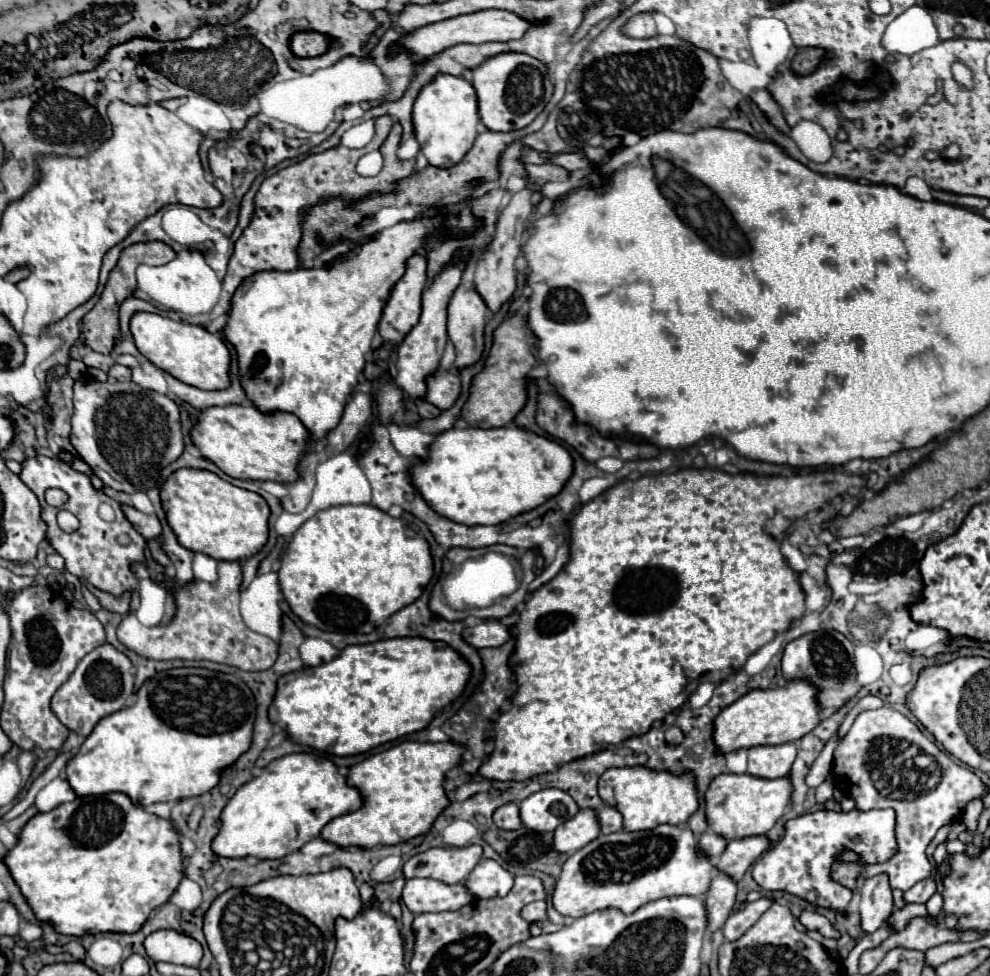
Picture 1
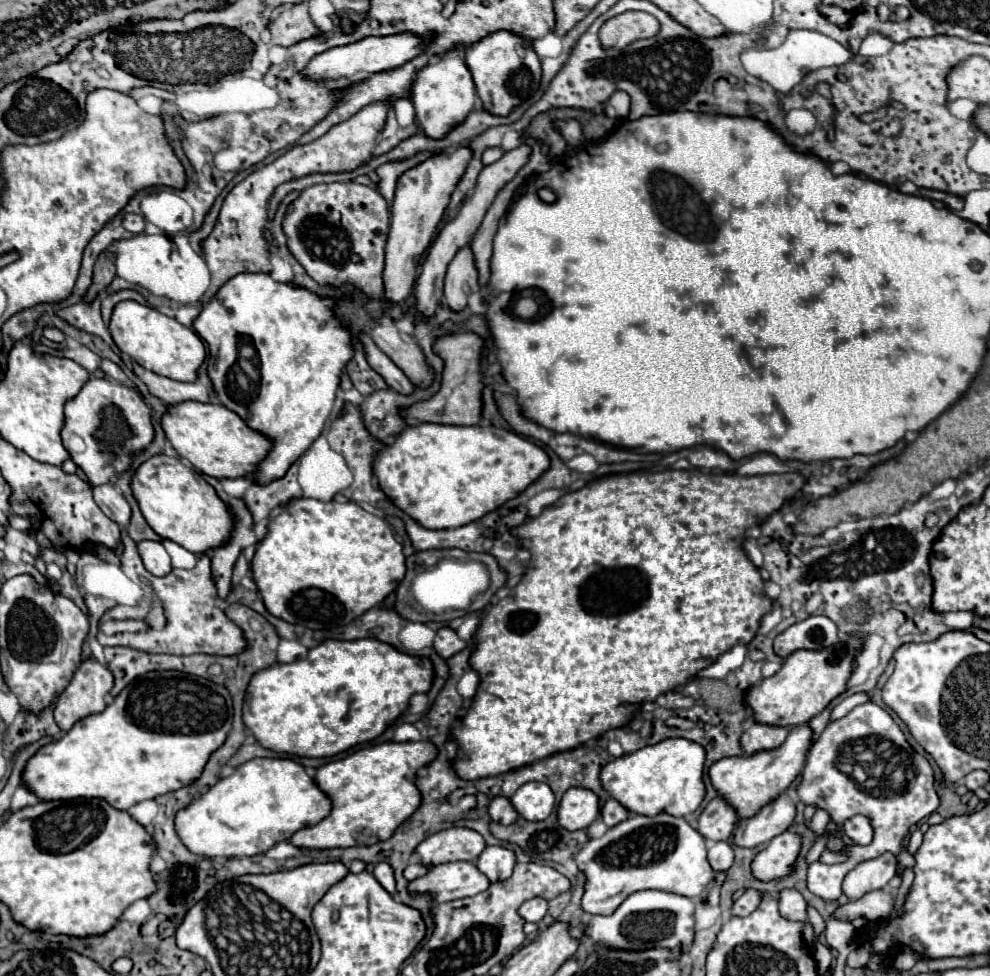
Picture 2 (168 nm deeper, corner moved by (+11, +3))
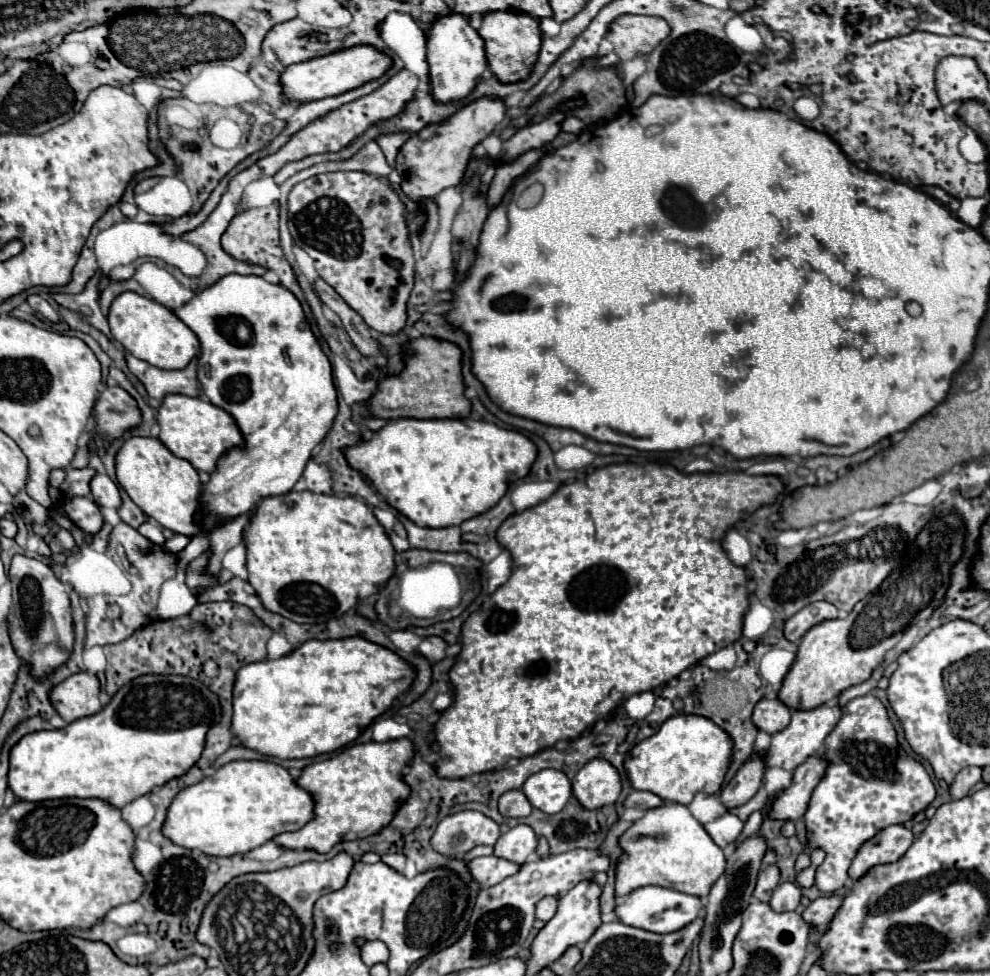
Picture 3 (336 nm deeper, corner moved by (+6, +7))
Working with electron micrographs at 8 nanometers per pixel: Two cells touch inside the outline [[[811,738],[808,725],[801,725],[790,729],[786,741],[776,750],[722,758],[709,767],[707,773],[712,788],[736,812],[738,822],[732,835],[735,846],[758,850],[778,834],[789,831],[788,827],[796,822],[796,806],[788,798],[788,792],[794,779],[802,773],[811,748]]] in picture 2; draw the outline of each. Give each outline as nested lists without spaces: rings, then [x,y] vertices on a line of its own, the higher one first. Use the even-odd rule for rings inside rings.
[[[808,725],[790,729],[786,741],[780,748],[736,757],[722,758],[713,762],[707,771],[712,788],[718,797],[733,808],[738,821],[756,816],[764,806],[775,802],[780,794],[790,792],[794,779],[801,775],[811,748],[812,732]]]
[[[783,793],[770,802],[752,818],[738,821],[733,830],[733,844],[740,848],[753,848],[758,850],[761,845],[765,846],[778,834],[789,831],[788,827],[795,823],[796,806],[788,798],[790,794]]]

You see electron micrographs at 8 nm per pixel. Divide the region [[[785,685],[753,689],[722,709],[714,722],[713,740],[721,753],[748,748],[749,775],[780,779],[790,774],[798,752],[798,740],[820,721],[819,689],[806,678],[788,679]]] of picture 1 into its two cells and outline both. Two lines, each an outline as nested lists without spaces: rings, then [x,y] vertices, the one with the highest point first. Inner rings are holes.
[[[806,678],[788,679],[785,685],[753,689],[722,709],[714,722],[713,740],[721,753],[731,753],[755,745],[798,742],[820,721],[819,689]]]
[[[796,742],[748,747],[749,761],[746,773],[766,779],[786,777],[790,774],[797,752]]]

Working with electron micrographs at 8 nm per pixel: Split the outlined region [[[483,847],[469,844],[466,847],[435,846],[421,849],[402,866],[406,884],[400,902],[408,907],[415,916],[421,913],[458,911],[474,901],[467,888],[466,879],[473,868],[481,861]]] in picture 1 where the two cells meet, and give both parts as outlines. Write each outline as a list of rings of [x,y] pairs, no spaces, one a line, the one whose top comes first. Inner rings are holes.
[[[473,843],[466,847],[423,848],[408,858],[402,866],[402,873],[406,879],[428,878],[454,885],[468,879],[482,855],[483,847]]]
[[[428,878],[406,879],[400,902],[415,916],[421,913],[458,911],[474,901],[466,880],[454,885]]]

